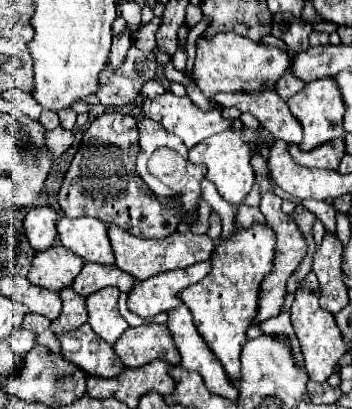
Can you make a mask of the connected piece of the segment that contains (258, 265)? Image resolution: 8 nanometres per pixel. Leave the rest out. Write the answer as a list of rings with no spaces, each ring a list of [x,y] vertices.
[[[253,225],[245,229],[235,227],[231,237],[217,239],[215,251],[211,255],[209,275],[201,283],[195,283],[193,287],[181,291],[181,299],[191,309],[197,331],[223,363],[233,381],[239,379],[239,353],[247,341],[245,331],[255,317],[259,283],[271,271],[273,255],[275,235],[267,225]]]

